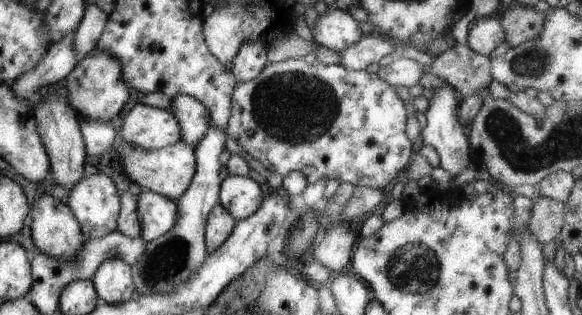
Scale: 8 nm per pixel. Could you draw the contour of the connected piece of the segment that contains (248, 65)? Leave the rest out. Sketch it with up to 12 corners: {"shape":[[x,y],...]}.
{"shape":[[262,41],[240,47],[230,70],[238,82],[252,81],[267,65]]}

